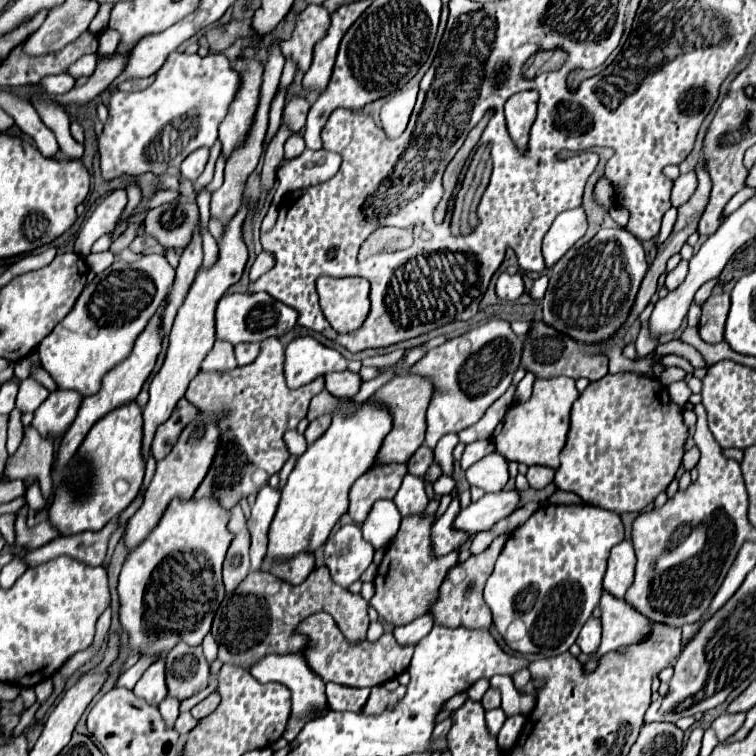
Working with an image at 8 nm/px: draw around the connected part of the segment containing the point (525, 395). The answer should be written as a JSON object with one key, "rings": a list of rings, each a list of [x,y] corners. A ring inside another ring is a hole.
{"rings":[[[527,372],[525,374],[525,378],[519,382],[519,386],[517,386],[517,390],[515,390],[515,402],[525,402],[525,400],[529,400],[529,396],[531,396],[531,392],[533,392],[533,382],[535,382],[535,376],[531,374],[531,372]]]}

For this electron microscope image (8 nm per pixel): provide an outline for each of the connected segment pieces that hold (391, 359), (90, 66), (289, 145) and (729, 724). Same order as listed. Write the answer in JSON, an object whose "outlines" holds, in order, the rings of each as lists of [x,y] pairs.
{"outlines":[[[[393,350],[393,352],[383,354],[383,356],[365,358],[365,360],[363,360],[363,366],[391,366],[391,364],[395,364],[401,356],[403,356],[403,350]]],[[[81,56],[75,64],[69,66],[69,74],[79,78],[79,76],[89,76],[93,70],[95,70],[95,64],[97,64],[97,56]]],[[[293,134],[287,138],[285,142],[285,160],[291,160],[291,158],[297,158],[301,152],[305,150],[305,142],[299,134]]],[[[723,714],[717,720],[713,720],[711,728],[715,730],[717,740],[723,742],[723,740],[731,738],[741,728],[743,722],[745,722],[745,714]]]]}

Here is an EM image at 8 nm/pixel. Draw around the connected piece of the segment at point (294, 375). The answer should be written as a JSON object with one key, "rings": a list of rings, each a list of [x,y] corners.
{"rings":[[[297,336],[285,346],[285,380],[289,388],[301,388],[317,376],[339,372],[347,368],[347,358],[317,342],[313,336]]]}

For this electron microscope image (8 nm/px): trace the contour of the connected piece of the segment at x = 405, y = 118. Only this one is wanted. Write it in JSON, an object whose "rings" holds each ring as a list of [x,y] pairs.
{"rings":[[[417,86],[403,92],[395,92],[387,98],[387,102],[381,108],[381,124],[389,138],[401,136],[401,132],[407,128],[415,100],[417,100]]]}

